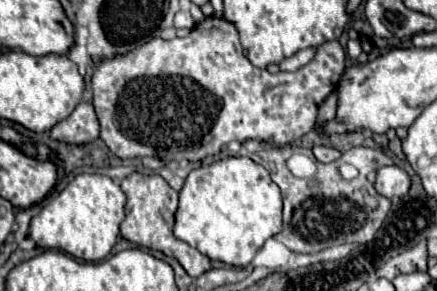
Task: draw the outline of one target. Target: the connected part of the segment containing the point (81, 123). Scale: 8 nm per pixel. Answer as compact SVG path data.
M81 101L75 111L51 129L51 137L65 143L91 143L99 139L99 121L89 101Z

